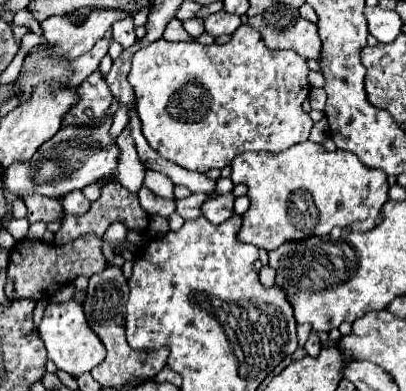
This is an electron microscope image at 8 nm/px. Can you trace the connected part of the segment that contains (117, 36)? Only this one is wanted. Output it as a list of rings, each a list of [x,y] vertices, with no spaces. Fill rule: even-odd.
[[[126,17],[122,21],[116,21],[112,25],[112,39],[118,41],[122,45],[122,49],[128,49],[130,45],[136,43],[136,35],[134,35],[134,23],[132,17]]]

